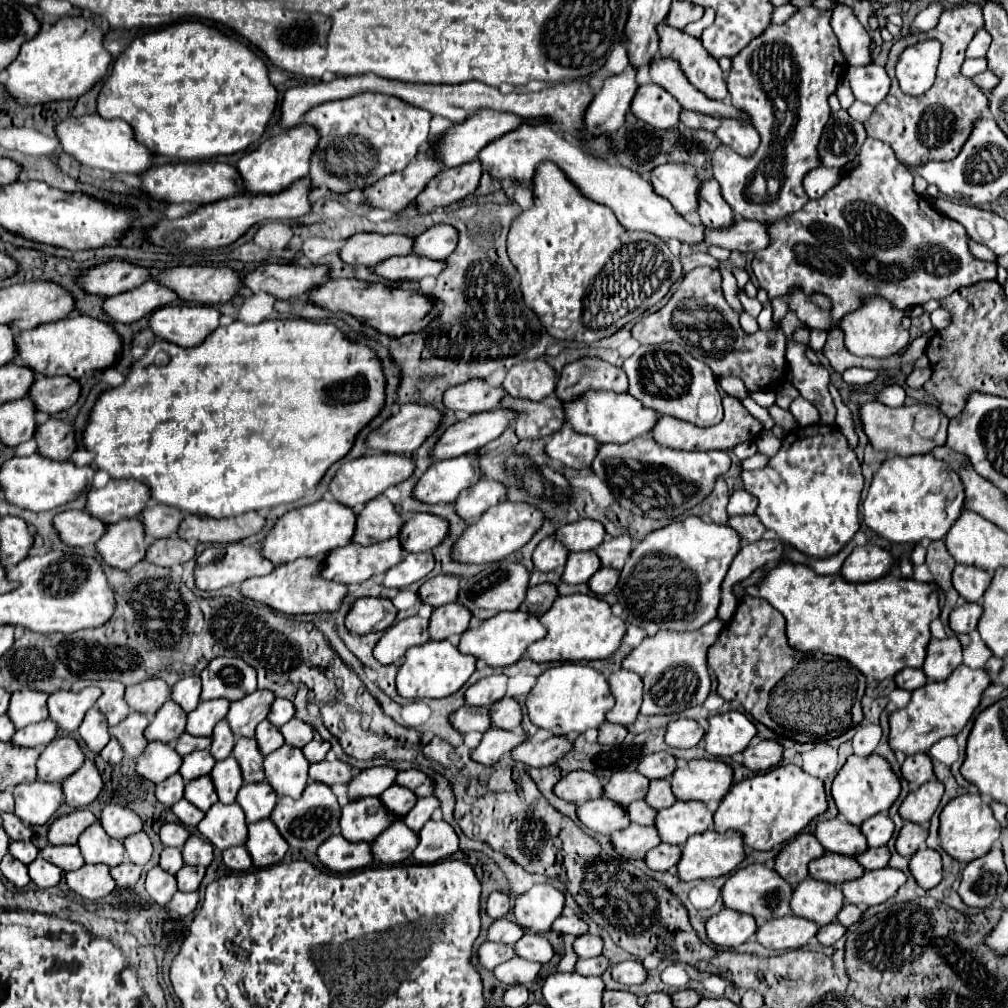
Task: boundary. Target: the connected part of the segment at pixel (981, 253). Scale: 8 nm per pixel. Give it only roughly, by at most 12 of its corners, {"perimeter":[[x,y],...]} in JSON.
{"perimeter":[[969,238],[969,250],[979,260],[995,262],[987,246]]}

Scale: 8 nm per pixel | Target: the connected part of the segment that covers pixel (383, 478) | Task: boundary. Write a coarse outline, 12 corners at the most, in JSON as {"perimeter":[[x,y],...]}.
{"perimeter":[[369,454],[341,464],[329,482],[335,502],[361,510],[411,476],[399,454]]}

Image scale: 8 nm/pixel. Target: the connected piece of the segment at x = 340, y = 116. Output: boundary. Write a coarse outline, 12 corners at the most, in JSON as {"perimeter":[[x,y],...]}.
{"perimeter":[[385,94],[325,102],[313,188],[367,188],[429,142],[427,110]]}

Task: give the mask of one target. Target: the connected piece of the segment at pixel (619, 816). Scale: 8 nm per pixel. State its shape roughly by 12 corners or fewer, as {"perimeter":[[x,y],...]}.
{"perimeter":[[597,798],[577,806],[577,818],[597,834],[631,824],[621,806]]}

